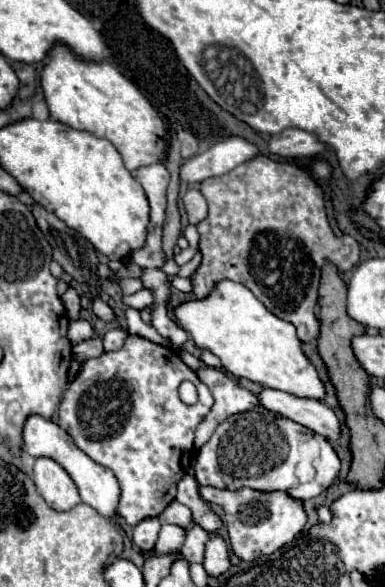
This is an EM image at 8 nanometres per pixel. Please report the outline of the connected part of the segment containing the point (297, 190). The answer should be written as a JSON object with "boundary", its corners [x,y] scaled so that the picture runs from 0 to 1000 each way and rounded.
{"boundary":[[[675,264],[675,271],[629,278],[587,298],[525,308],[519,325],[540,346],[540,370],[509,383],[519,397],[514,428],[525,431],[525,445],[519,455],[494,468],[504,506],[535,506],[561,479],[603,475],[639,486],[717,540],[753,547],[769,557],[774,578],[784,584],[816,581],[831,557],[816,537],[816,523],[826,513],[836,455],[847,448],[862,448],[894,468],[935,441],[935,421],[914,404],[873,404],[862,397],[831,319],[779,284],[706,274]]]}

